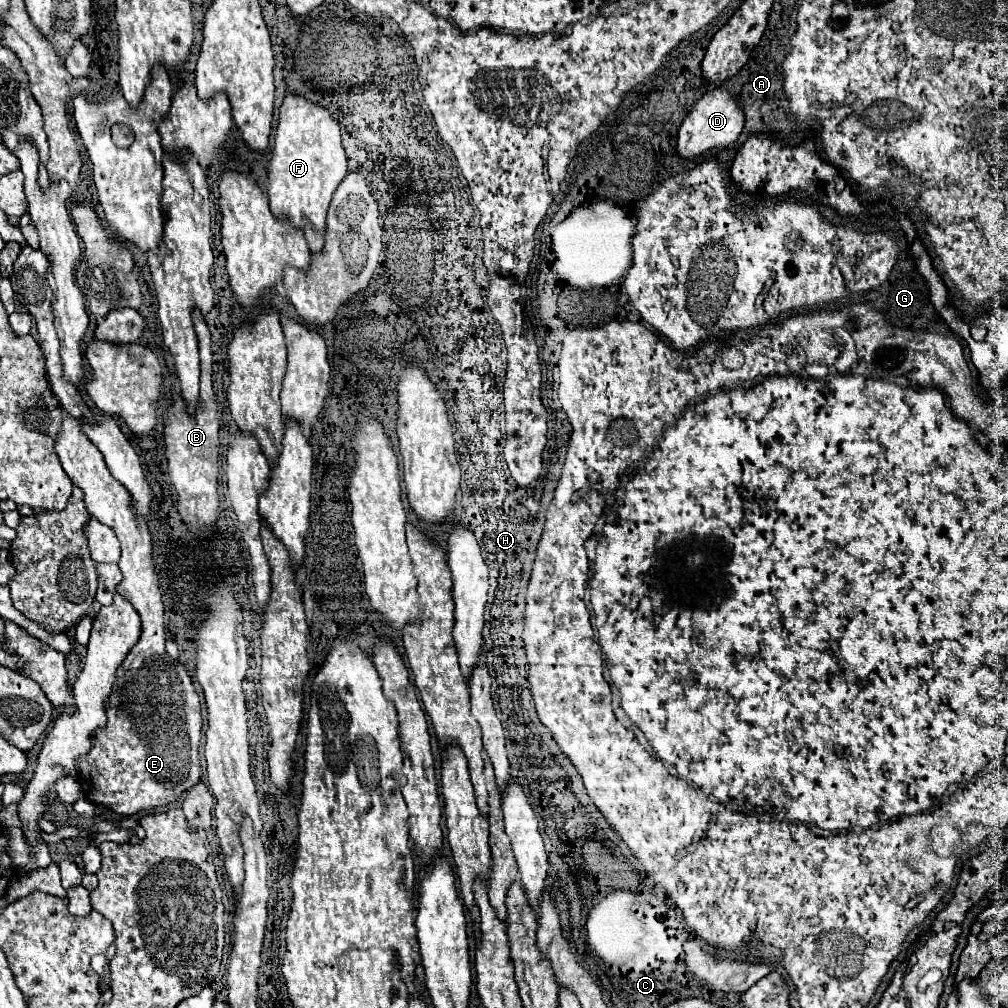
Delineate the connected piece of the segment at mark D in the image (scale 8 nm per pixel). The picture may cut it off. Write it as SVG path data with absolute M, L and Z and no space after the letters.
M726 89L708 91L700 99L696 99L696 103L692 105L690 113L686 115L686 119L678 131L678 153L684 159L692 159L710 149L724 149L738 139L742 129L744 129L742 105Z

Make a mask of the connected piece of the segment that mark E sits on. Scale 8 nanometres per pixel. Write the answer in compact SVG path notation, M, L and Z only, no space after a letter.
M64 413L62 433L56 441L56 453L72 483L84 491L84 501L94 519L114 529L122 557L120 569L124 581L118 593L132 603L142 621L142 635L116 671L116 707L106 701L106 727L92 735L92 749L76 759L78 781L84 797L118 815L136 815L176 803L190 787L200 781L198 745L202 733L200 697L188 677L186 667L172 659L164 649L164 605L154 573L152 543L146 523L136 521L132 495L118 483L96 445L82 433L78 423Z

